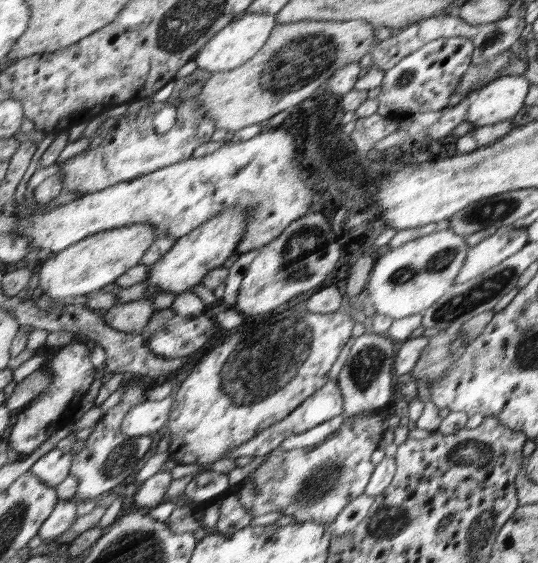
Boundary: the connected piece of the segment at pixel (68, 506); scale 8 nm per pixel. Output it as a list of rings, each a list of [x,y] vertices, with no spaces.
[[[60,499],[52,514],[42,523],[41,530],[37,535],[43,541],[51,542],[64,532],[68,532],[77,519],[77,505],[78,502],[75,499]]]

